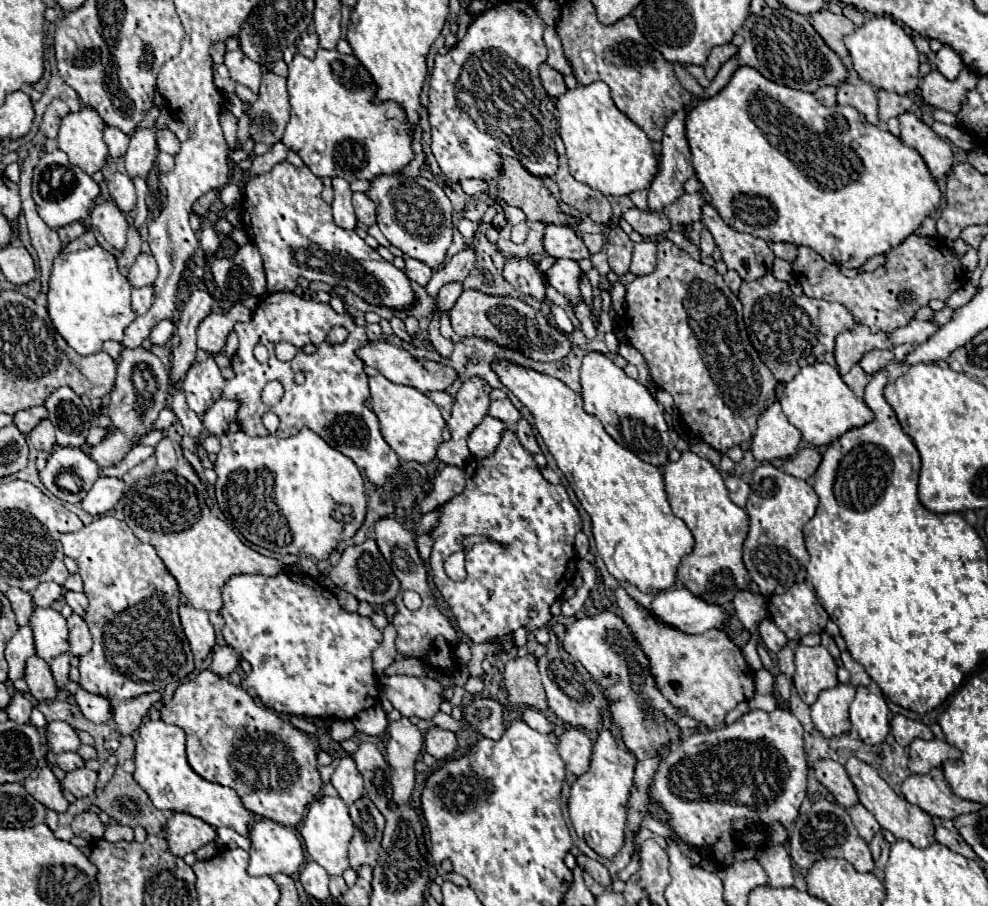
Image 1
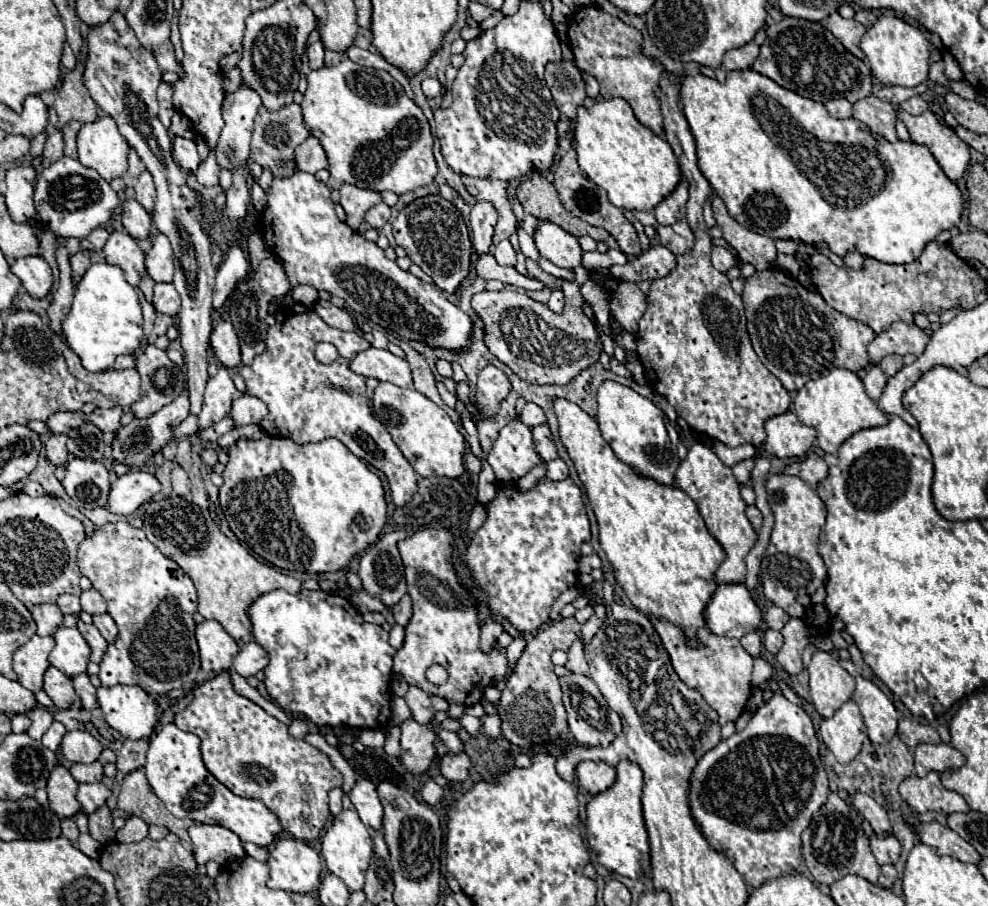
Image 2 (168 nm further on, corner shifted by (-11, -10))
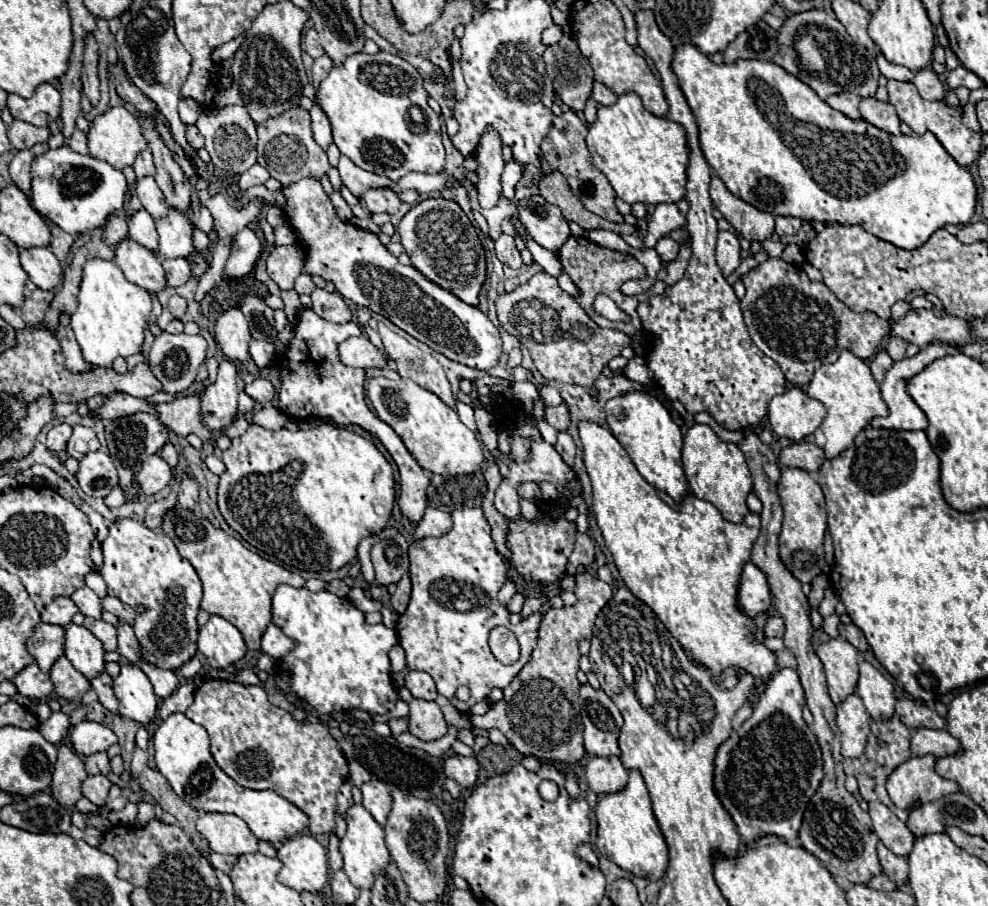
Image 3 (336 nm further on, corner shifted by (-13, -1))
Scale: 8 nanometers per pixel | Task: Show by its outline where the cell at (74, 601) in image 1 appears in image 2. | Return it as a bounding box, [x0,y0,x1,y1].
[93,613,119,643]

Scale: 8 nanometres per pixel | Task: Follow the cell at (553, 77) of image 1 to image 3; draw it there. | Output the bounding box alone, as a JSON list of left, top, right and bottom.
[543,32,593,112]

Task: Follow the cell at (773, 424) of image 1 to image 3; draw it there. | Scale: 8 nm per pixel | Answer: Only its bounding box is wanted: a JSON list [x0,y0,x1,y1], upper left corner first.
[769,388,825,442]

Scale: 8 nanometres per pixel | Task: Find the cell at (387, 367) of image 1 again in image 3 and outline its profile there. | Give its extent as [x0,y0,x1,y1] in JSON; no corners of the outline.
[339,336,391,370]

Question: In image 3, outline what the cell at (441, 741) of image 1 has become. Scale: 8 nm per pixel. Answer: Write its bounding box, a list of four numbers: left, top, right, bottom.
[443,756,479,788]

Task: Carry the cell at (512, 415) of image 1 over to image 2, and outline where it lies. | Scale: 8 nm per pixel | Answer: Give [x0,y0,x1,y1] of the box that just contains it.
[521,403,545,427]

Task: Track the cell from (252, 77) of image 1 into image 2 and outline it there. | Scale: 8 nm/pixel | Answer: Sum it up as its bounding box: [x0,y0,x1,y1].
[215,85,261,173]

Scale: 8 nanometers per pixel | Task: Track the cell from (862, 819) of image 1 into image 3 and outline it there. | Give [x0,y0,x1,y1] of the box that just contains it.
[877,842,909,886]

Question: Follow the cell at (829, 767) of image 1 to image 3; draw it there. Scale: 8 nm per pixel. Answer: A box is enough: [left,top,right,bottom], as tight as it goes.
[869,800,913,856]

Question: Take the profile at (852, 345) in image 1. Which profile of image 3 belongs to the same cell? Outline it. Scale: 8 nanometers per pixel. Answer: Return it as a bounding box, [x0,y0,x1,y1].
[891,310,971,346]

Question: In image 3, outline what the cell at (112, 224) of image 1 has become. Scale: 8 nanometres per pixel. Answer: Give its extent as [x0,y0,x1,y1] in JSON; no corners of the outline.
[113,238,165,292]

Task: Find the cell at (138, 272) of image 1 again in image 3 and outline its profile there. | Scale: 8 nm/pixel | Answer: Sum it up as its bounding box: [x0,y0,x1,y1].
[155,210,193,260]

